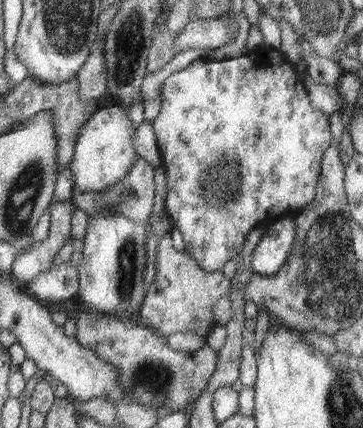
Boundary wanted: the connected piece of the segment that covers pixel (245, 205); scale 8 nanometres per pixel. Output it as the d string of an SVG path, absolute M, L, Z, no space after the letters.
M260 45L250 53L236 59L226 61L214 61L210 59L194 60L192 65L172 74L163 83L163 99L161 109L157 117L152 121L157 141L159 143L163 167L167 171L167 197L165 200L165 214L168 215L174 228L177 228L184 238L185 251L198 260L204 270L211 273L220 273L222 267L230 260L235 260L243 253L248 237L253 230L261 225L275 222L278 215L284 215L286 211L303 210L314 202L319 187L319 178L322 173L324 154L332 143L332 129L328 114L320 111L312 105L305 75L296 69L296 63L288 62L288 55L276 47Z

